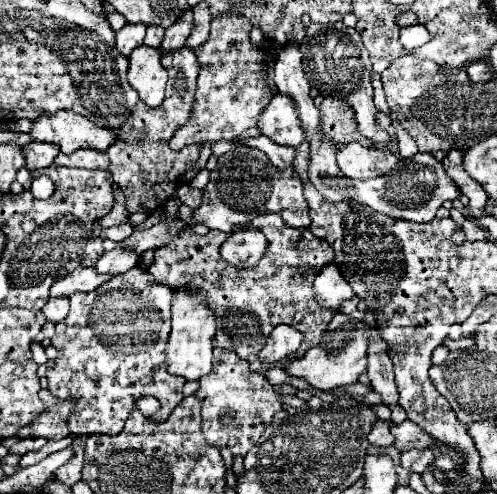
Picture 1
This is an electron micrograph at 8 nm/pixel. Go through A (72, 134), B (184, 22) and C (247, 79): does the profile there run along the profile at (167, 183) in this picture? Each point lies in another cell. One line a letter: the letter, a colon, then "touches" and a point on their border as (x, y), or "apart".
A: touches (113, 143)
B: touches (173, 51)
C: touches (191, 110)

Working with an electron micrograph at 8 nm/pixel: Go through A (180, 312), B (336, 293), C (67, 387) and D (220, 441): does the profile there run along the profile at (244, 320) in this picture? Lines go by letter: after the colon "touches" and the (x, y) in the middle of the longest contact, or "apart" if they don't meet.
A: touches (209, 308)
B: touches (313, 289)
C: touches (158, 281)
D: touches (241, 358)

